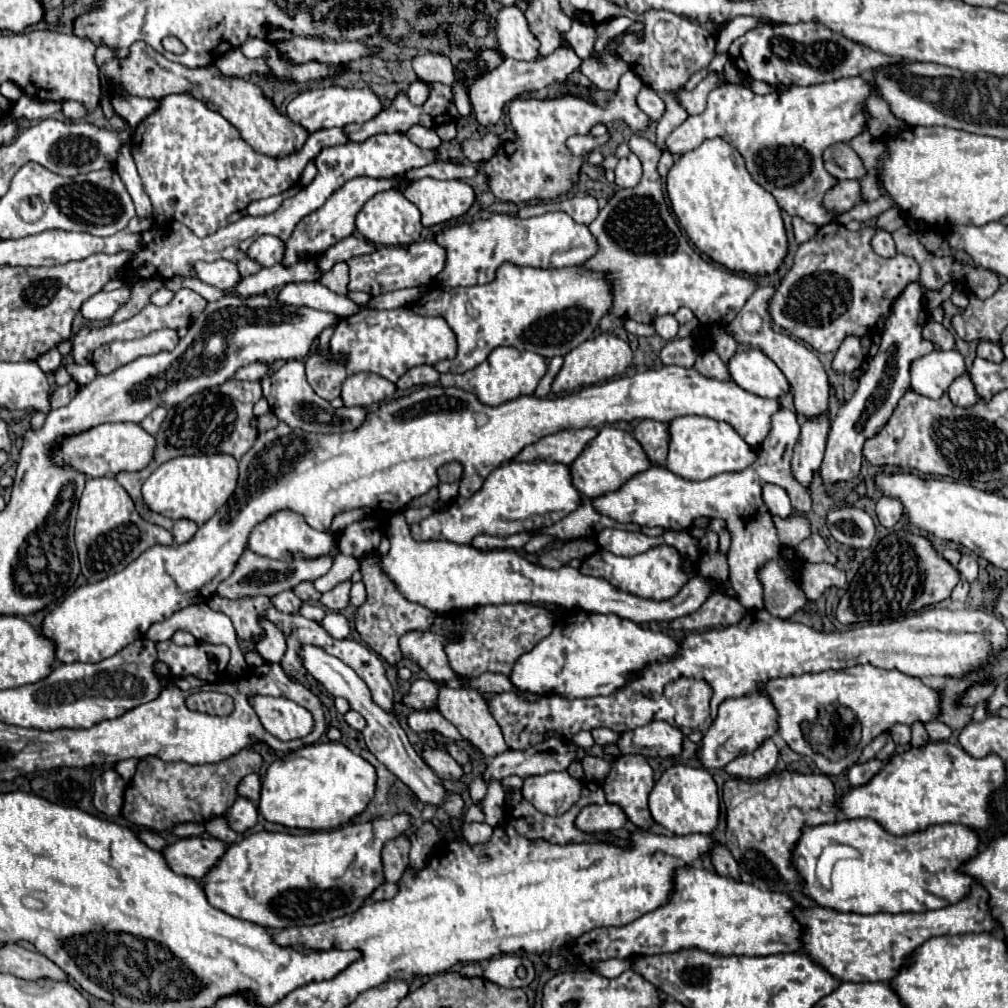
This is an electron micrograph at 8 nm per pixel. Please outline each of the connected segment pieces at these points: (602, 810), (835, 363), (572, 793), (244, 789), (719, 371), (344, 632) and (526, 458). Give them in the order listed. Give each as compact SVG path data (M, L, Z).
M590 804L582 808L576 826L584 832L618 832L626 824L626 814L618 804Z
M846 338L842 346L838 348L834 360L832 360L832 370L838 374L848 374L850 370L858 368L862 362L862 350L860 350L860 338Z
M548 772L542 776L524 778L522 796L534 804L536 810L548 816L558 816L570 810L580 798L582 784L564 772Z
M248 774L238 786L238 794L252 800L254 804L258 804L258 800L260 800L260 776L258 774Z
M714 352L700 354L700 356L696 358L694 368L696 368L702 376L708 376L708 378L714 378L714 380L720 380L720 382L730 382L730 380L732 380L728 368L724 366L724 362L722 362Z
M328 610L326 612L326 618L320 622L322 628L326 628L326 632L332 636L332 638L346 638L350 634L350 620L344 618L340 612L332 612Z
M582 428L582 430L562 430L556 434L548 434L540 438L538 442L526 446L514 460L518 462L562 462L570 464L582 450L586 448L586 442L594 438L594 428Z

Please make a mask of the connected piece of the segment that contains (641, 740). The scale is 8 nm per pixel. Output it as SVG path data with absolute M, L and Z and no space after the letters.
M654 720L642 728L624 732L618 742L622 754L644 754L644 756L676 756L682 750L682 732L680 728Z

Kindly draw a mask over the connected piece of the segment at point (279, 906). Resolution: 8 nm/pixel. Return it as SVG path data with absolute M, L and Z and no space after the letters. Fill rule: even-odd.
M400 814L390 820L374 820L364 824L348 824L338 830L310 832L310 834L286 834L286 832L256 832L242 842L234 842L218 858L218 862L202 876L202 886L208 902L240 920L264 926L268 930L282 930L290 926L312 926L318 922L330 922L342 914L358 910L366 898L384 884L382 874L382 846L384 842L400 836L410 828L410 816ZM374 826L394 826L394 834L374 834Z

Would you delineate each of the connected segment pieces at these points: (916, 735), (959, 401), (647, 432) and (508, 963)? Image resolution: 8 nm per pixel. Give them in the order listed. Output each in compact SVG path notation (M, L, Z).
M914 722L912 724L912 742L910 742L910 746L924 746L926 742L928 742L928 734L924 730L924 724Z
M968 374L958 376L958 378L950 384L948 394L950 394L950 400L952 400L956 406L972 406L972 404L978 400L978 394L976 394L974 384L972 384L972 380L970 380Z
M642 420L636 428L634 428L634 438L636 442L642 446L644 454L656 462L658 466L664 466L666 462L666 450L668 450L668 424L664 422L654 422L654 420Z
M510 954L496 956L484 968L482 978L490 980L490 982L494 982L498 986L504 986L504 988L524 988L534 980L534 968L532 968L532 964L528 960L524 960L520 964L524 964L524 968L526 968L526 976L524 978L518 978L518 974L516 974L518 956L510 956Z

